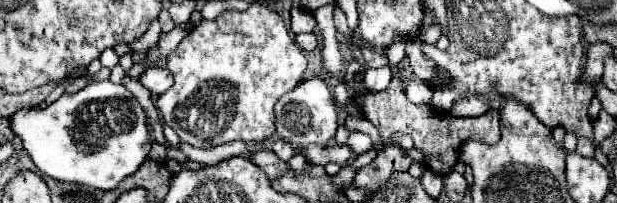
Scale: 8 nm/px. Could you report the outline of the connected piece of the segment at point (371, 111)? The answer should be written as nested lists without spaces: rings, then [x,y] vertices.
[[[393,77],[385,91],[359,91],[355,95],[355,105],[361,109],[363,117],[371,121],[385,143],[393,143],[393,135],[407,133],[413,139],[413,147],[423,153],[423,165],[431,169],[435,175],[449,175],[457,163],[459,147],[465,141],[481,141],[487,145],[495,145],[501,137],[499,129],[499,111],[491,109],[481,117],[451,117],[449,113],[439,113],[439,109],[431,109],[429,105],[413,105],[405,95],[405,79]]]

